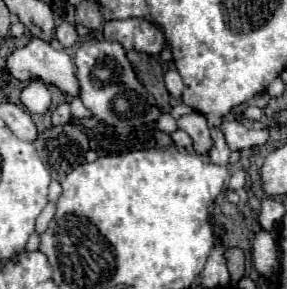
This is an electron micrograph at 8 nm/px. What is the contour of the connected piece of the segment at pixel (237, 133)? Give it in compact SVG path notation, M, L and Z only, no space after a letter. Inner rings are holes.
M226 121L222 125L222 131L226 135L226 143L230 149L248 149L248 147L266 145L270 139L268 129L248 129L240 121Z

